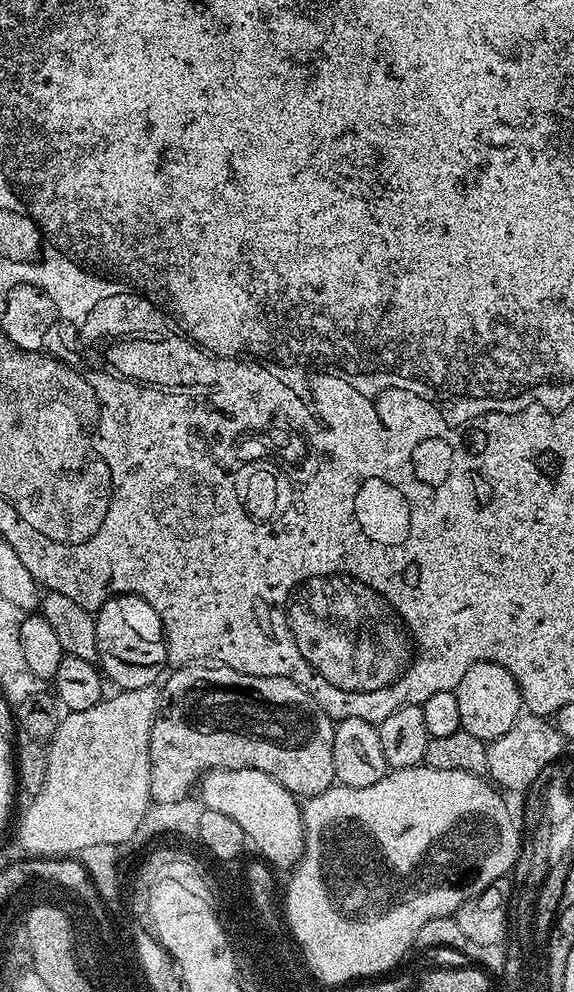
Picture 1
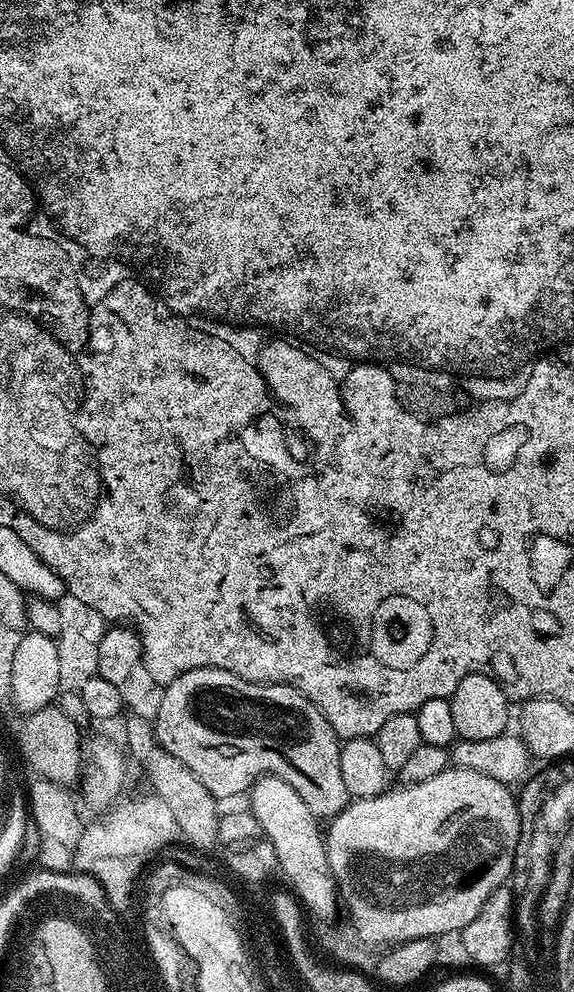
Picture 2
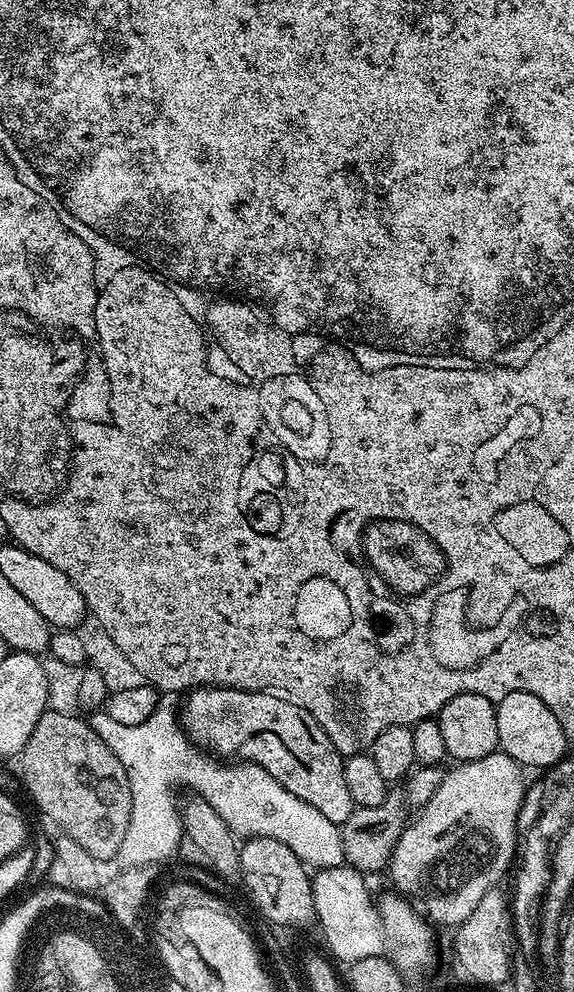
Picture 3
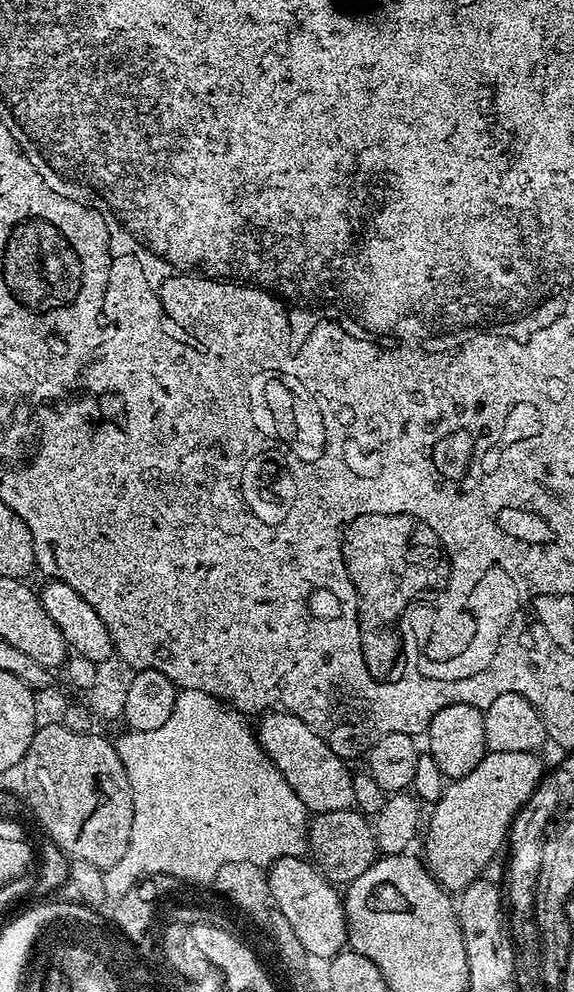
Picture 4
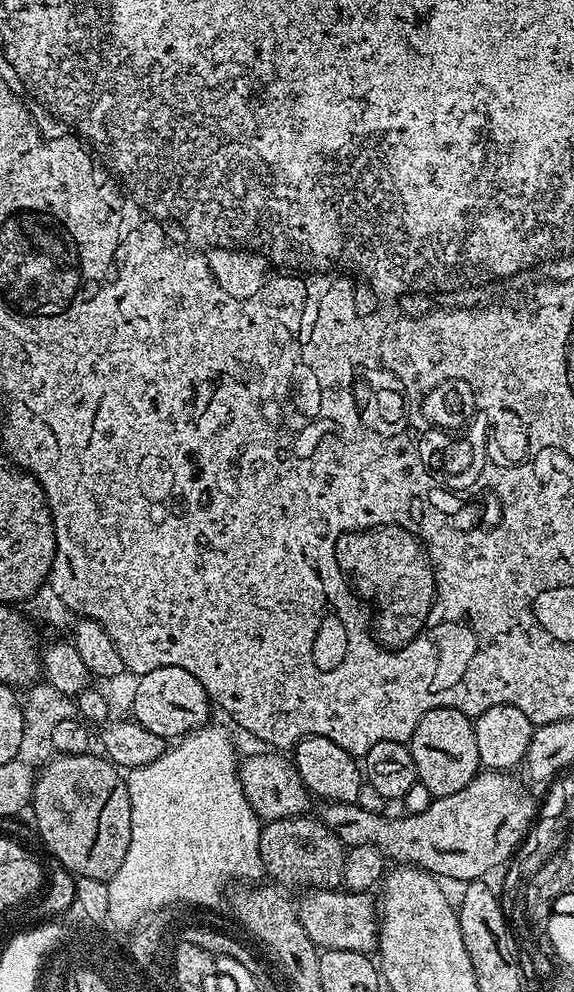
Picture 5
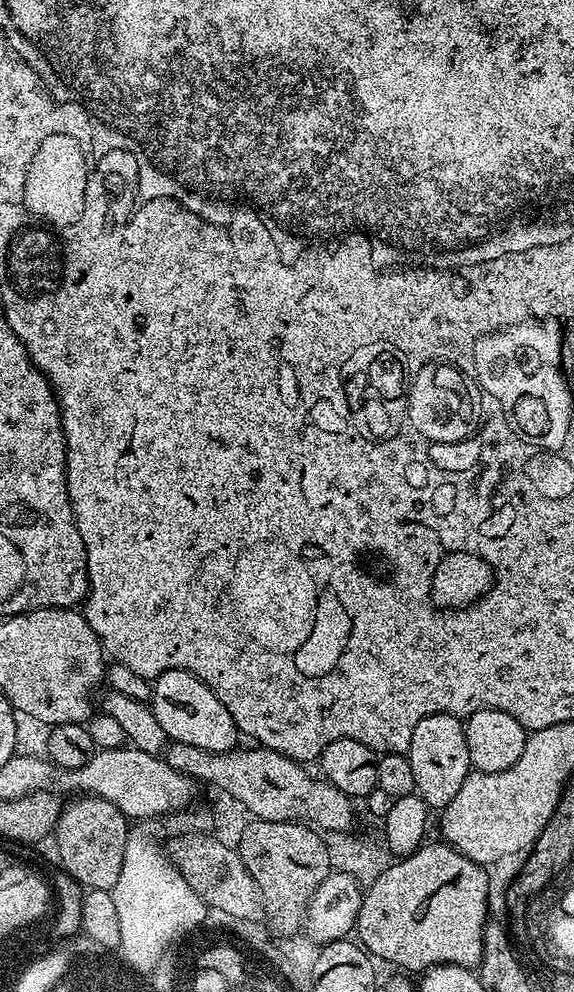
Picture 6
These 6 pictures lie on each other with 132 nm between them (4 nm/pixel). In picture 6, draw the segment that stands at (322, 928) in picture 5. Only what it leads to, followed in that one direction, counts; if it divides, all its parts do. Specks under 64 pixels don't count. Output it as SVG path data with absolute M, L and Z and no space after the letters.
M431 842L425 843L420 851L413 852L411 856L397 859L392 863L396 864L390 865L389 863L383 869L381 875L372 884L367 885L366 891L364 892L364 901L360 903L360 913L356 919L354 929L355 935L360 935L358 937L359 943L377 961L385 960L388 964L397 964L400 967L397 969L403 970L408 974L413 974L412 972L423 974L429 968L437 968L440 964L456 964L459 968L475 969L479 965L480 959L484 956L484 926L490 919L490 913L488 913L488 876L484 873L487 871L481 865L475 864L473 860L462 855L451 844L445 844L443 842L437 842L437 844L431 844Z

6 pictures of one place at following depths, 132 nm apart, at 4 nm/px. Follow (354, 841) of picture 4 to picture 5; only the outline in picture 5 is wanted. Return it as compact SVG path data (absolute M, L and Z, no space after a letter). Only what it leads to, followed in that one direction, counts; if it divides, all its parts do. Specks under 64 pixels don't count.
M312 814L291 816L281 820L269 820L260 830L260 853L264 863L265 873L273 876L275 883L280 886L289 884L299 890L315 890L317 888L330 888L333 890L341 887L344 879L344 857L346 845L325 826L323 819L312 817Z

